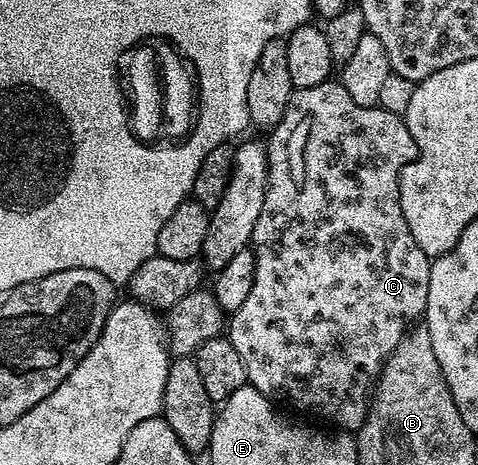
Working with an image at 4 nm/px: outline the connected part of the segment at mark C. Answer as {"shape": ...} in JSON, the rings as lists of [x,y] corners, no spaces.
{"shape":[[[334,79],[320,83],[316,87],[297,90],[284,111],[284,119],[280,119],[280,123],[274,126],[269,137],[270,141],[265,142],[268,185],[260,219],[256,219],[256,231],[252,242],[256,273],[252,279],[252,291],[248,291],[248,299],[244,299],[240,311],[236,311],[229,318],[228,336],[240,359],[244,359],[247,382],[256,391],[260,391],[275,403],[287,401],[290,405],[299,405],[304,412],[331,421],[334,424],[331,426],[341,427],[346,431],[357,431],[366,421],[368,402],[372,396],[372,386],[378,379],[378,372],[406,336],[406,324],[417,317],[419,320],[425,314],[428,303],[431,258],[427,257],[424,251],[420,251],[416,239],[412,239],[412,231],[408,231],[408,223],[404,223],[398,186],[402,168],[408,162],[418,160],[418,148],[405,120],[399,114],[381,107],[356,103],[356,99],[352,99],[352,95],[348,95],[343,85]]]}

